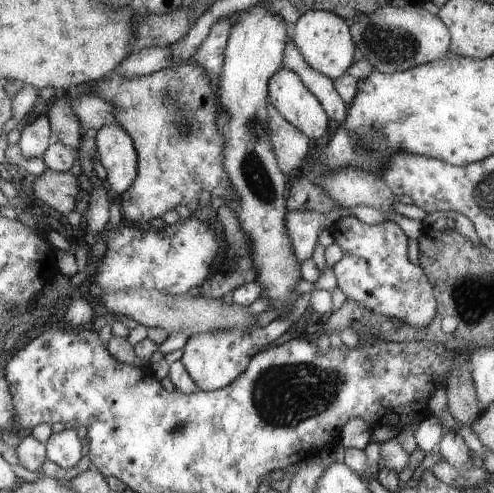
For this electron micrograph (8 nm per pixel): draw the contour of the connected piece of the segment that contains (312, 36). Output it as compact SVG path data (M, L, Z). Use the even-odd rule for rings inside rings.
M311 9L306 11L294 26L293 42L299 52L302 52L307 64L333 80L345 76L358 58L351 26L344 17L334 12Z

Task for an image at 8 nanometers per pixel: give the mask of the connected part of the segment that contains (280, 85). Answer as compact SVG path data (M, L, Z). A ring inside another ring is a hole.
M281 68L269 81L271 103L312 141L319 140L329 128L329 115L324 105L296 72Z

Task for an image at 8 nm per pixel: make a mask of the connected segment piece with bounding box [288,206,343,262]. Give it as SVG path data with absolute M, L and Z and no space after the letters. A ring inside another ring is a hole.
M335 206L328 213L310 210L288 212L289 236L293 238L293 248L297 252L297 260L305 262L313 256L319 234L323 228L335 226L343 218L343 210Z

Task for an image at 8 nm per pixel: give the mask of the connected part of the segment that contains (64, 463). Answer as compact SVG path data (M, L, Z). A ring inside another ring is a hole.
M66 427L60 433L51 434L46 442L48 460L61 468L75 468L83 458L83 443L77 427Z

